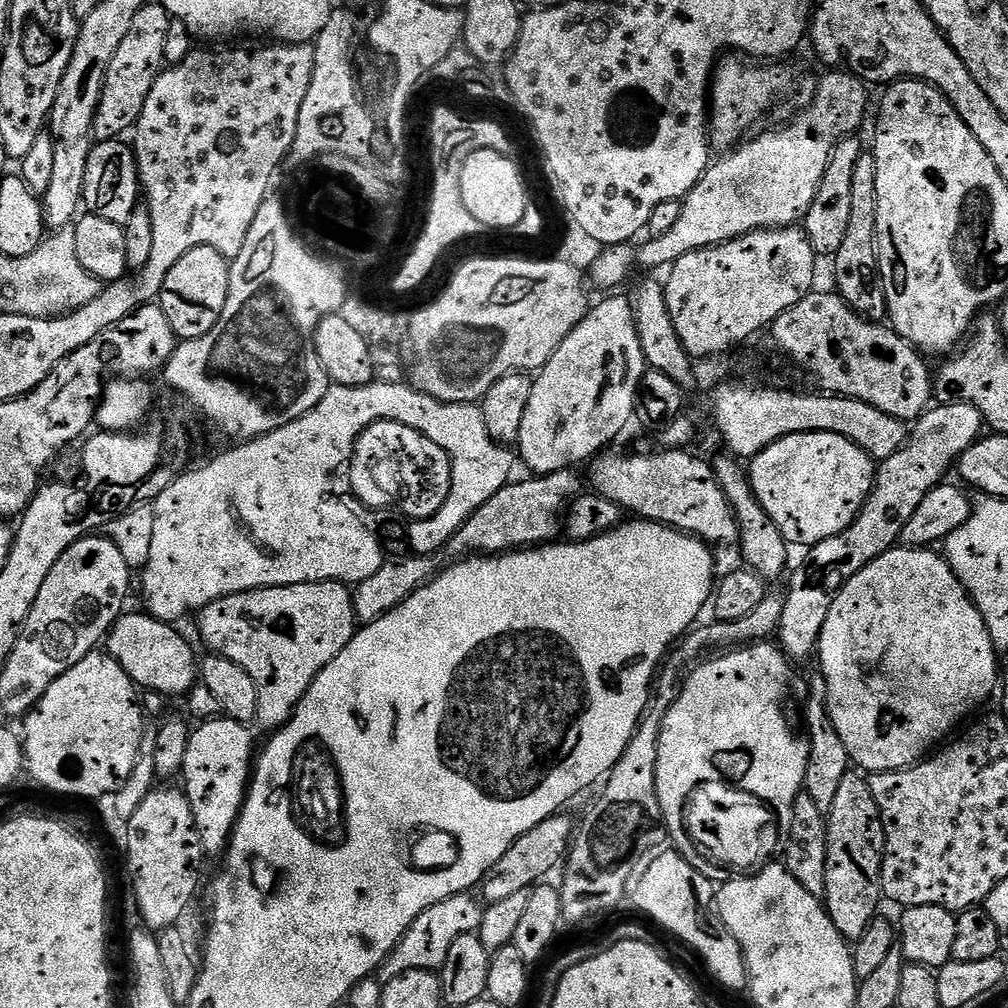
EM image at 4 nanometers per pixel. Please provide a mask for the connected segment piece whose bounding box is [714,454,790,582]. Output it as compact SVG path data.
M723 455L714 460L716 481L718 486L722 486L722 490L732 507L732 517L740 524L738 537L740 556L745 560L743 563L753 572L756 572L761 579L765 582L772 582L772 580L778 579L780 575L783 577L789 567L788 551L790 551L790 545L778 530L778 526L774 526L770 514L766 514L766 510L762 510L762 506L752 489L752 482L748 478L745 465L740 465L743 463L731 455Z

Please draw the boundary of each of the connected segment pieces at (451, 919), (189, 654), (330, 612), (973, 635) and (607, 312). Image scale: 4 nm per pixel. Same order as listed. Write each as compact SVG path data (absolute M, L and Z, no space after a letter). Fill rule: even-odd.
M461 894L430 906L409 926L407 934L400 939L391 956L380 965L379 979L384 982L393 980L399 972L405 972L408 968L421 968L427 972L436 972L443 968L446 954L450 954L450 946L454 946L454 938L464 932L476 932L479 929L484 917L484 908L481 901L477 900L472 894Z
M143 611L133 616L121 615L112 625L106 637L106 651L126 670L137 689L160 692L165 698L183 697L198 683L198 660L196 652L180 632L175 632L171 623L155 620Z
M327 580L317 584L291 584L281 588L255 588L249 592L239 592L233 596L223 596L221 600L215 600L212 604L207 604L199 613L200 636L204 639L205 646L209 648L207 651L217 656L224 656L230 662L242 666L242 670L246 670L246 674L250 674L250 678L254 678L258 690L258 710L256 711L254 724L255 727L260 727L264 734L271 734L288 723L288 719L296 711L300 699L306 694L306 690L312 685L314 678L318 678L320 671L330 662L334 662L334 658L338 658L338 654L342 654L342 650L346 650L346 646L356 635L358 621L356 619L355 604L352 601L353 595L353 589L349 585L339 584L337 580Z
M897 546L879 556L874 562L870 562L870 566L866 566L861 572L854 574L854 578L850 578L850 582L846 582L846 586L842 586L842 590L834 598L834 602L830 606L830 614L826 614L826 626L822 626L818 649L818 661L820 660L821 668L819 671L828 687L828 716L832 720L834 730L838 730L838 738L842 738L842 742L846 746L849 761L855 767L857 764L858 767L865 768L865 770L860 770L868 774L897 772L903 768L911 768L913 764L919 764L941 743L939 740L963 716L970 715L991 692L993 695L997 691L996 659L998 659L998 653L990 638L990 630L986 630L986 622L982 618L982 614L976 609L972 597L968 595L962 582L958 582L954 570L939 551Z
M612 294L609 300L589 307L587 314L574 326L574 330L554 350L554 354L535 373L530 390L530 403L522 418L522 430L518 441L520 456L532 474L547 474L571 469L572 464L591 461L605 451L608 444L636 415L636 398L640 395L640 383L646 371L642 342L638 342L638 330L634 326L632 301L627 295Z

